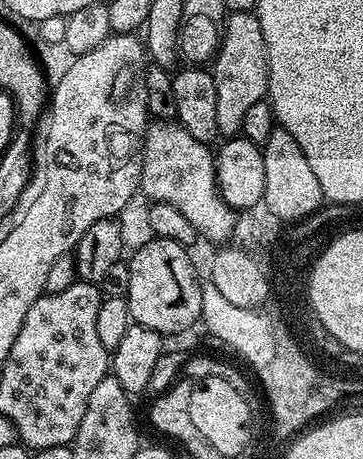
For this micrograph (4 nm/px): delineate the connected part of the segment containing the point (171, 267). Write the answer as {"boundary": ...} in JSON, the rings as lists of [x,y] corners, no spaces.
{"boundary":[[[151,237],[149,241],[128,258],[130,275],[125,299],[130,309],[130,317],[137,325],[152,328],[157,334],[164,335],[167,330],[182,331],[189,322],[194,322],[194,313],[202,307],[202,282],[198,278],[198,270],[190,259],[191,251],[176,244],[176,240]]]}

